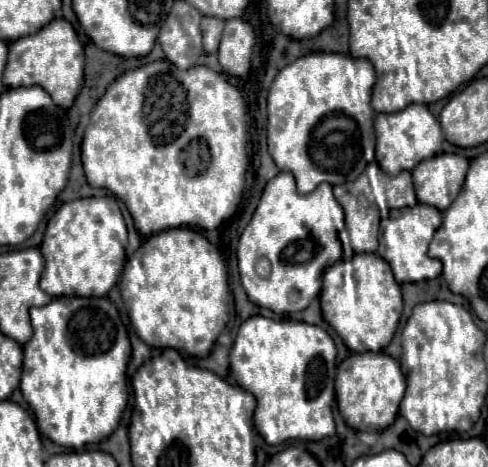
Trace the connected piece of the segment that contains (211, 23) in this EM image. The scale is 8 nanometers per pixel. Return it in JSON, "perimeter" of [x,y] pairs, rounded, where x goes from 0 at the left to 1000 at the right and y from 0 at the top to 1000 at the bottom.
{"perimeter":[[[420,34],[412,43],[412,64],[416,64],[416,103],[420,111],[432,111],[432,116],[445,116],[445,103],[449,103],[449,86],[453,86],[453,73],[457,73],[457,43],[449,39],[428,39]]]}

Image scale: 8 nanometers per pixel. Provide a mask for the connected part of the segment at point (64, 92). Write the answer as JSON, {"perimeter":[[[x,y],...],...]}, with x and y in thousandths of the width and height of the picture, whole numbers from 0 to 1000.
{"perimeter":[[[113,39],[76,73],[39,81],[27,94],[18,94],[18,128],[6,180],[14,188],[80,180],[113,214],[113,223],[121,223],[121,231],[137,236],[150,227],[150,214],[170,184],[170,137],[174,137],[170,99],[150,56],[133,39]]]}

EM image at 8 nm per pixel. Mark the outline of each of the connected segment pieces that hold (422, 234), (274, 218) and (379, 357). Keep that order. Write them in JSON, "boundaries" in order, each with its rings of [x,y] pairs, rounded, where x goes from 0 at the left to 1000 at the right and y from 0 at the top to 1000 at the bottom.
{"boundaries":[[[[855,437],[850,445],[826,445],[826,450],[801,454],[801,467],[781,488],[773,544],[801,565],[809,600],[818,608],[887,600],[904,587],[904,561],[875,548],[879,518],[900,484],[904,484],[904,454],[875,437]]],[[[572,368],[547,390],[531,441],[490,510],[488,576],[510,642],[564,672],[625,664],[654,634],[666,574],[701,552],[691,501],[703,488],[703,445],[674,394],[654,394],[645,411],[613,415],[600,373]]],[[[789,754],[719,758],[691,788],[686,839],[695,882],[719,916],[740,925],[777,925],[797,916],[814,895],[818,861],[830,839],[830,805],[818,788],[818,775]]]]}

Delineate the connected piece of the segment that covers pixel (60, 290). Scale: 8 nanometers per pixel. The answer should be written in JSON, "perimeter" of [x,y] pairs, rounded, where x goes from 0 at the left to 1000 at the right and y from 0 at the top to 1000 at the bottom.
{"perimeter":[[[211,420],[133,433],[109,458],[84,522],[84,544],[92,552],[84,617],[96,630],[178,638],[223,630],[256,565],[256,535],[232,493],[236,454],[248,454],[236,424]]]}

